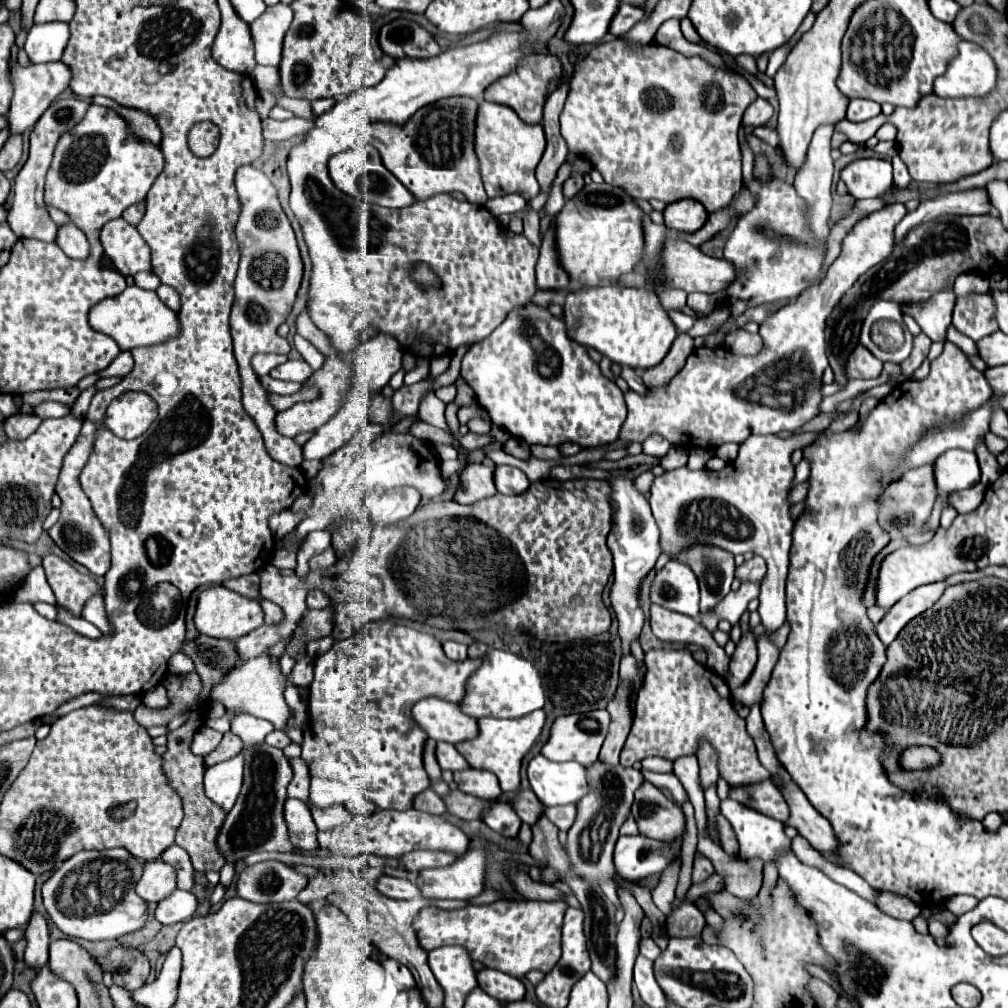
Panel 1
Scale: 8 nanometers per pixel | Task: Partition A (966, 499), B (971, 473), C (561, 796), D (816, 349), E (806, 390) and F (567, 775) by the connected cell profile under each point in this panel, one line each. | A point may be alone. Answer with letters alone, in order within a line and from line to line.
A
B
C F
D E

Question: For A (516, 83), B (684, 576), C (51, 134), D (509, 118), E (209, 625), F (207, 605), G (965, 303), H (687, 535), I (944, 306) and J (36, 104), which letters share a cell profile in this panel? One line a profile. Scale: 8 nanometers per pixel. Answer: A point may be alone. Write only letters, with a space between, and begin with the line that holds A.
A
B
C
D
E F
G
H
I
J

